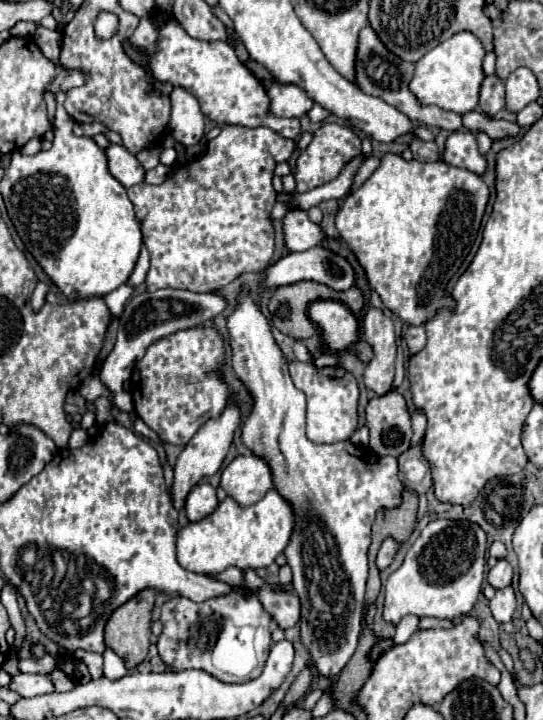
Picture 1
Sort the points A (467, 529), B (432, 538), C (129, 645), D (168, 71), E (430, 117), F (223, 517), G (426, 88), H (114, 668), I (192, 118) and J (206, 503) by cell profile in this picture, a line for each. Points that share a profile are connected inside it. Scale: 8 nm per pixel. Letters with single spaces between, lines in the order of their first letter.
A B
C
D
E
F
G
H
I
J

